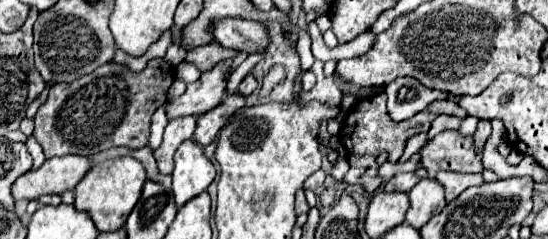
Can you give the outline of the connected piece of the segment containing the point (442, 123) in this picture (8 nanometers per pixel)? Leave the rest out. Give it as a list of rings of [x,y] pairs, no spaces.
[[[442,114],[442,116],[436,118],[436,122],[432,124],[432,128],[428,130],[428,138],[434,138],[436,134],[440,134],[444,130],[456,130],[456,128],[460,128],[462,122],[464,122],[462,118],[452,118],[448,114]]]

